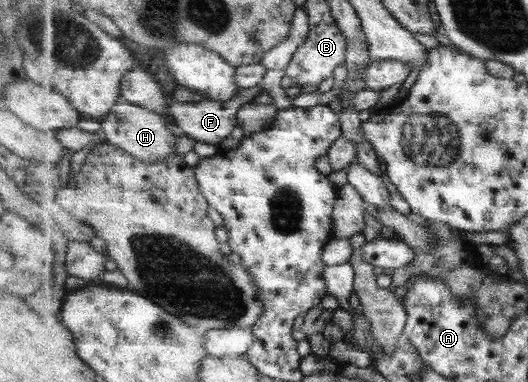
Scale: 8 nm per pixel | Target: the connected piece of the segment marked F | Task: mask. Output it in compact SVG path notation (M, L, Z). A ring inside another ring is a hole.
M261 82L250 88L242 88L239 94L227 102L219 102L207 98L194 103L183 103L174 101L170 106L171 116L175 121L176 128L184 132L187 137L193 138L194 141L214 145L219 147L219 144L235 130L238 124L238 112L244 104L253 102L255 96L259 96L264 88Z

